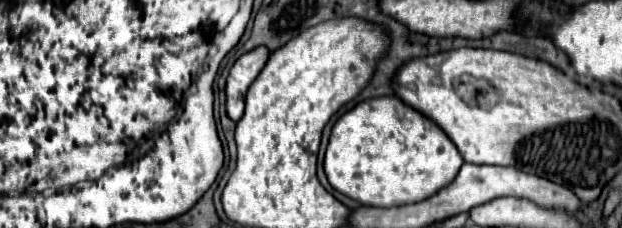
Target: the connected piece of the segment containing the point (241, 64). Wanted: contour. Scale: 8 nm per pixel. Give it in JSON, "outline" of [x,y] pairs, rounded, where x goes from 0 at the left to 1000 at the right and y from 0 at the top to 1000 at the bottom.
{"outline":[[[413,202],[410,219],[391,237],[378,289],[371,298],[371,325],[365,342],[365,509],[371,526],[387,526],[391,509],[391,447],[400,377],[407,368],[410,333],[423,307],[423,289],[432,263],[432,219],[426,202]]]}

